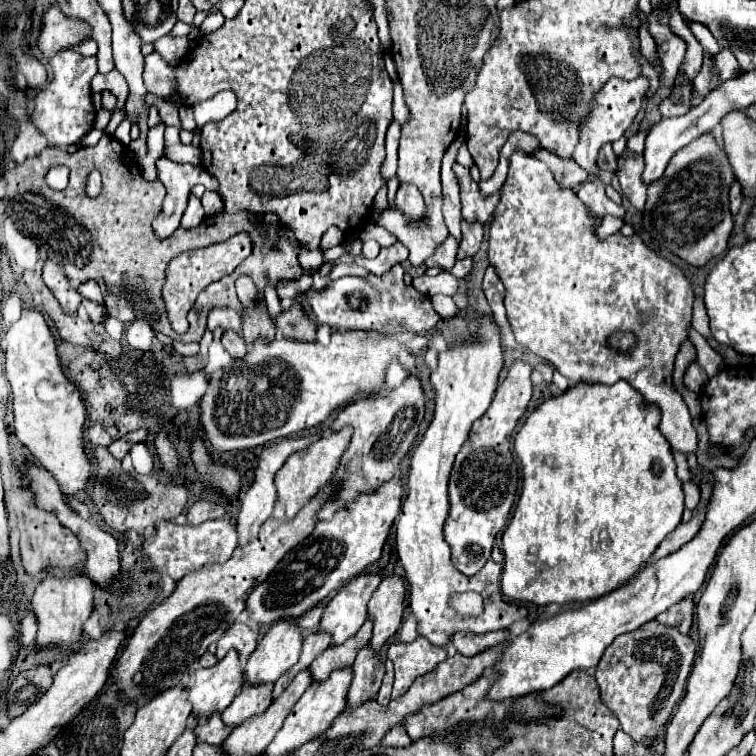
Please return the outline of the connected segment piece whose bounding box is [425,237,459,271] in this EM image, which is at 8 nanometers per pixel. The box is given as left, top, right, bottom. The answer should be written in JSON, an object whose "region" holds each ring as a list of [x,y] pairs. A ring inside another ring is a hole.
{"region":[[[447,237],[447,241],[437,247],[435,255],[425,261],[425,265],[449,271],[455,265],[455,261],[457,261],[457,247],[459,247],[459,243],[453,237]]]}

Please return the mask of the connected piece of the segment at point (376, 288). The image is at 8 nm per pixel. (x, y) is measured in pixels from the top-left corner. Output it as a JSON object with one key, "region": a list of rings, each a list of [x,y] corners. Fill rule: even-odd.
{"region":[[[395,265],[389,273],[375,277],[375,285],[359,277],[341,277],[337,281],[331,281],[323,293],[311,299],[315,321],[319,325],[329,325],[331,329],[337,331],[383,329],[385,325],[391,325],[393,329],[405,327],[407,331],[423,335],[435,329],[441,317],[435,313],[431,299],[427,295],[421,295],[413,285],[405,285],[403,275],[405,275],[403,267]]]}

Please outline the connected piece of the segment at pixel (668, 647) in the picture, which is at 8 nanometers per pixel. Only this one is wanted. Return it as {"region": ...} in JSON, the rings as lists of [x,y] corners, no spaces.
{"region":[[[649,621],[641,629],[617,637],[607,647],[595,669],[601,701],[619,719],[621,729],[629,733],[633,741],[639,743],[659,737],[685,691],[695,651],[695,641],[689,635],[681,635],[677,627],[665,627],[657,621]]]}

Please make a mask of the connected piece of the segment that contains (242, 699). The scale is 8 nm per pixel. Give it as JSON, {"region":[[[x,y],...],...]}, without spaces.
{"region":[[[257,685],[257,687],[241,687],[233,703],[221,713],[221,719],[227,727],[239,727],[245,719],[263,715],[271,705],[271,689],[273,685]]]}

